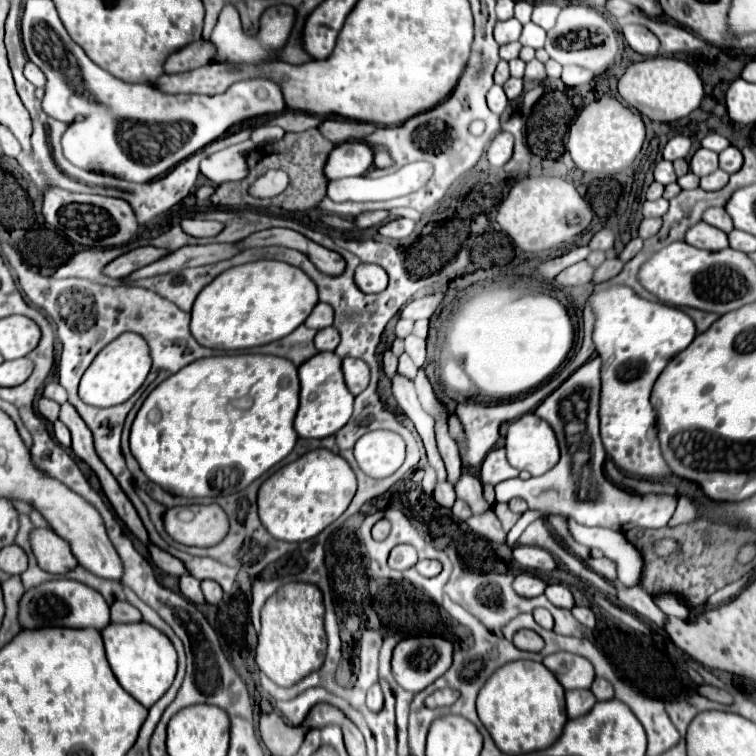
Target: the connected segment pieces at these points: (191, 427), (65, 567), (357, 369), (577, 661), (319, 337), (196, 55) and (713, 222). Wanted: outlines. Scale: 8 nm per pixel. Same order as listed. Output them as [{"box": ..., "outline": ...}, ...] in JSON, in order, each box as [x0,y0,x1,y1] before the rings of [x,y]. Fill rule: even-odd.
[{"box":[130,354,300,498],"outline":[[[270,354],[200,358],[184,366],[178,374],[170,374],[148,394],[132,424],[130,450],[142,466],[142,472],[172,494],[216,498],[244,490],[294,448],[298,440],[294,430],[298,392],[300,382],[296,366],[286,358]]]},{"box":[30,528,78,574],"outline":[[[34,528],[30,542],[42,570],[50,574],[66,574],[78,566],[70,544],[54,534],[50,528]]]},{"box":[342,358,370,396],"outline":[[[344,358],[342,370],[344,370],[344,378],[346,378],[348,390],[354,396],[358,396],[370,382],[370,368],[368,368],[368,364],[364,360],[358,360],[358,358]]]},{"box":[544,652,594,690],"outline":[[[554,652],[544,658],[546,668],[558,678],[564,690],[574,688],[588,688],[594,682],[594,668],[592,664],[572,652]]]},{"box":[314,326,340,352],"outline":[[[330,326],[328,330],[320,330],[316,334],[316,338],[314,338],[314,344],[316,344],[316,348],[320,352],[324,352],[324,350],[332,352],[332,350],[336,350],[338,342],[340,342],[340,334],[338,334],[338,330],[334,326]]]},{"box":[164,40,216,74],"outline":[[[196,40],[196,42],[190,42],[188,46],[180,48],[178,52],[174,52],[166,60],[164,72],[166,74],[188,72],[188,70],[194,70],[194,68],[200,68],[200,66],[214,62],[214,58],[216,58],[214,44],[210,40]]]},{"box":[702,208,734,234],"outline":[[[708,208],[708,210],[704,212],[704,218],[702,218],[702,220],[708,222],[710,226],[716,226],[716,228],[724,230],[726,234],[734,228],[732,218],[728,216],[728,212],[726,212],[724,208]]]}]

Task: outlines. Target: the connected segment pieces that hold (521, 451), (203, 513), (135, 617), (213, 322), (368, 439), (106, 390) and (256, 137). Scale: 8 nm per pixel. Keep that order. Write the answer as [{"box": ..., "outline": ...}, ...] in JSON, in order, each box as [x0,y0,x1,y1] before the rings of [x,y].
[{"box":[506,414,560,476],"outline":[[[524,414],[510,424],[506,434],[508,462],[532,476],[542,476],[560,460],[558,442],[550,424],[536,414]]]},{"box":[164,504,228,546],"outline":[[[218,504],[176,506],[164,514],[166,532],[186,546],[216,546],[228,534],[228,516]]]},{"box":[110,600,142,622],"outline":[[[116,600],[110,606],[110,612],[112,612],[112,622],[140,622],[142,620],[142,614],[126,600]]]},{"box":[192,260,318,350],"outline":[[[256,260],[224,270],[192,306],[192,336],[208,348],[244,350],[280,340],[294,332],[318,304],[314,280],[296,266],[278,260]]]},{"box":[354,430,404,478],"outline":[[[390,430],[364,434],[354,444],[354,458],[360,470],[372,478],[392,476],[404,462],[404,440]]]},{"box":[80,332,152,408],"outline":[[[134,332],[120,334],[114,342],[106,344],[102,352],[96,354],[94,362],[84,372],[82,382],[80,382],[80,398],[86,404],[98,406],[98,408],[108,408],[108,406],[126,402],[146,380],[150,366],[152,366],[152,360],[150,360],[146,340]]]},{"box":[252,126,284,144],"outline":[[[262,126],[258,130],[254,130],[252,134],[252,140],[256,144],[264,144],[264,142],[274,142],[274,140],[282,140],[284,138],[284,130],[278,128],[278,126]]]}]

